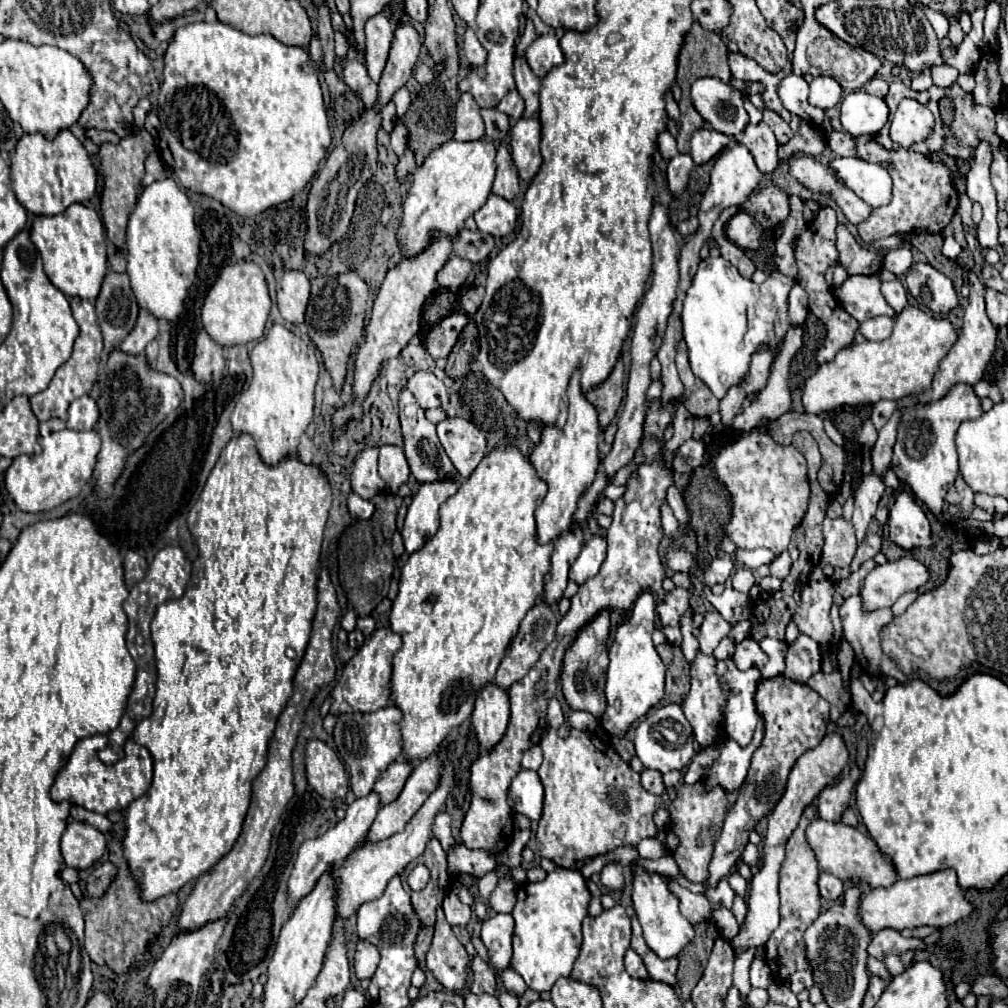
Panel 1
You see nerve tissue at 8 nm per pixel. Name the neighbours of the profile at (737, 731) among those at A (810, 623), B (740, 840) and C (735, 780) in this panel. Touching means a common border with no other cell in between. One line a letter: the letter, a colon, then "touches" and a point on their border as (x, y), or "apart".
A: apart
B: touches (753, 698)
C: touches (748, 742)

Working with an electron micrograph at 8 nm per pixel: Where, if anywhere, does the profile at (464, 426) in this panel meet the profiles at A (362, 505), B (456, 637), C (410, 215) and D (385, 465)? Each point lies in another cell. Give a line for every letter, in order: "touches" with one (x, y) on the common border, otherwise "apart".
A: apart
B: touches (474, 468)
C: apart
D: apart

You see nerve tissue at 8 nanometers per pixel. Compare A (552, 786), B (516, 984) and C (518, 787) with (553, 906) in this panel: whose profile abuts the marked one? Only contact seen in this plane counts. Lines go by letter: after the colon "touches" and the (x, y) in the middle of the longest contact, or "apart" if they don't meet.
A: touches (568, 868)
B: touches (520, 975)
C: apart

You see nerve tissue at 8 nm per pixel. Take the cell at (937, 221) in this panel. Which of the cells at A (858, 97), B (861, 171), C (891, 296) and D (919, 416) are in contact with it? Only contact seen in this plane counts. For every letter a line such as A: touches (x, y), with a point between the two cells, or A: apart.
A: touches (863, 134)
B: touches (891, 191)
C: apart
D: apart

